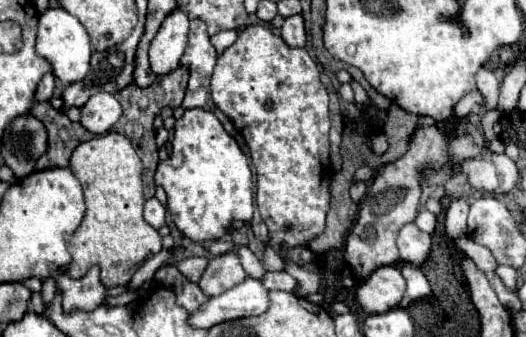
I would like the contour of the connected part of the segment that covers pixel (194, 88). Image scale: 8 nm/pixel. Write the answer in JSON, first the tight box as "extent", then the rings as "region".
{"extent":[182,20,218,112],"region":[[[202,20],[190,22],[188,46],[182,56],[182,64],[190,66],[190,80],[186,88],[186,98],[182,102],[184,108],[204,108],[208,112],[216,112],[216,104],[210,96],[210,76],[214,72],[218,54],[210,44],[210,36],[206,32],[206,24]]]}

